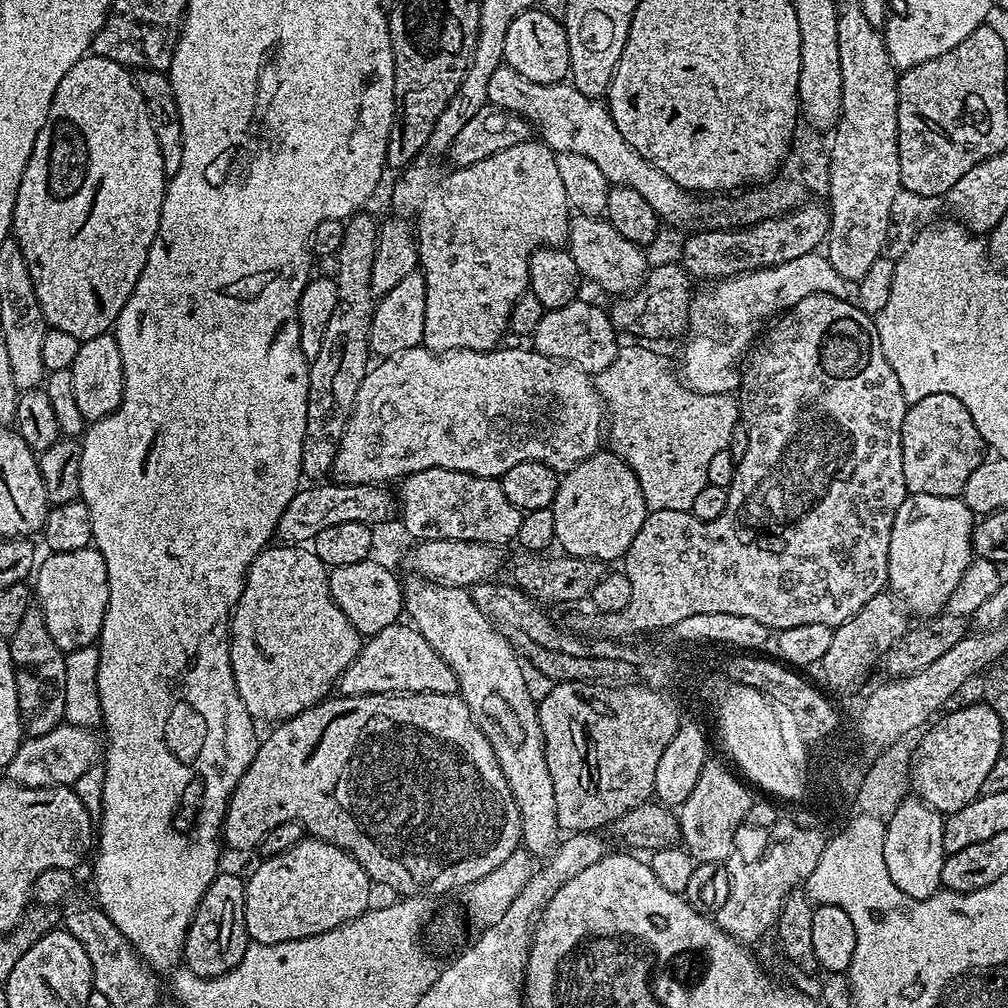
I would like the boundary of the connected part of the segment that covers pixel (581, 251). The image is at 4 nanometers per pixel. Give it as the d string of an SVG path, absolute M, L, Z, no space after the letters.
M576 214L571 217L566 251L574 258L585 281L593 280L602 291L613 292L616 298L635 292L643 284L650 267L641 245L630 242L630 238L622 238L607 219L598 216Z

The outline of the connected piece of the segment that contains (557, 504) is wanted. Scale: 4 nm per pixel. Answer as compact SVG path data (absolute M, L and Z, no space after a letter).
M611 450L595 452L590 458L578 462L569 472L560 476L558 494L552 503L554 514L554 534L556 544L567 555L579 556L581 560L619 561L628 551L630 542L634 542L634 534L642 530L642 522L648 517L649 510L642 498L642 486L638 486L638 478L634 470L621 456Z

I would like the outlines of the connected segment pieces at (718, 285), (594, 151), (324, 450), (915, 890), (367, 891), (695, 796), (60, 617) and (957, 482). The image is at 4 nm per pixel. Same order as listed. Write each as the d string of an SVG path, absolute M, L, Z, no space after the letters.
M815 251L791 262L729 276L727 280L708 282L700 287L692 293L691 321L683 341L684 365L681 368L679 365L678 372L695 392L732 394L739 389L741 373L738 369L761 331L760 324L767 325L777 314L802 302L802 298L810 298L810 294L825 292L847 297L850 284L830 266L827 255Z
M501 66L490 77L488 104L527 120L538 133L539 139L553 152L582 154L583 157L590 158L590 162L595 162L598 170L606 174L609 185L629 188L642 194L642 198L650 202L661 221L667 225L686 224L695 214L695 208L688 201L689 193L680 188L678 182L666 178L662 170L642 158L642 154L638 154L638 150L634 150L634 146L630 146L630 142L622 138L622 130L614 126L614 118L608 112L607 103L582 94L571 82L530 82L530 78L518 74L518 70Z
M357 214L345 223L342 246L336 253L340 264L335 274L338 286L338 306L330 314L326 335L318 354L308 365L308 405L306 406L306 438L302 438L302 473L309 481L327 477L338 454L342 434L348 425L354 402L358 398L358 386L370 367L370 322L376 309L376 300L370 282L370 270L374 266L377 221L365 214Z
M905 798L896 807L892 816L889 816L884 825L884 841L882 842L882 858L886 862L886 870L890 870L890 879L894 886L902 890L902 894L910 894L915 900L930 898L935 892L941 891L942 866L946 855L942 846L942 830L944 829L944 816L935 812L919 798Z
M299 840L290 850L259 862L261 864L253 870L252 877L247 877L244 886L246 930L249 941L253 944L294 942L298 938L314 938L314 934L326 934L326 930L334 930L334 926L342 926L342 922L358 918L373 903L374 885L366 870L362 870L362 866L358 866L358 862L350 854L324 840Z
M716 758L706 761L690 798L678 808L682 847L691 854L693 861L702 864L727 861L734 846L734 834L745 824L746 810L750 810L754 799L753 793L748 793L749 785L727 763L724 764L719 764Z
M94 546L82 550L70 550L69 552L54 552L45 555L39 561L34 572L34 600L42 610L46 618L46 630L50 638L54 638L54 646L67 654L78 650L82 646L96 644L100 639L102 622L106 618L106 606L108 605L108 575L106 574L106 562L102 554Z
M930 394L930 398L909 404L900 441L909 493L959 497L970 474L986 459L986 445L978 434L978 426L974 426L970 410L954 394Z

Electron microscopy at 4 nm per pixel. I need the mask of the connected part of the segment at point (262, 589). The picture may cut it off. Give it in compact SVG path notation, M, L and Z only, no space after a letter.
M285 543L279 547L262 549L254 562L250 562L248 579L232 609L230 621L228 649L230 666L234 670L234 686L238 686L238 698L242 698L242 706L246 706L257 722L283 722L319 704L333 691L346 666L354 662L362 643L360 632L354 630L350 618L338 610L330 594L328 565L317 558L311 547Z

